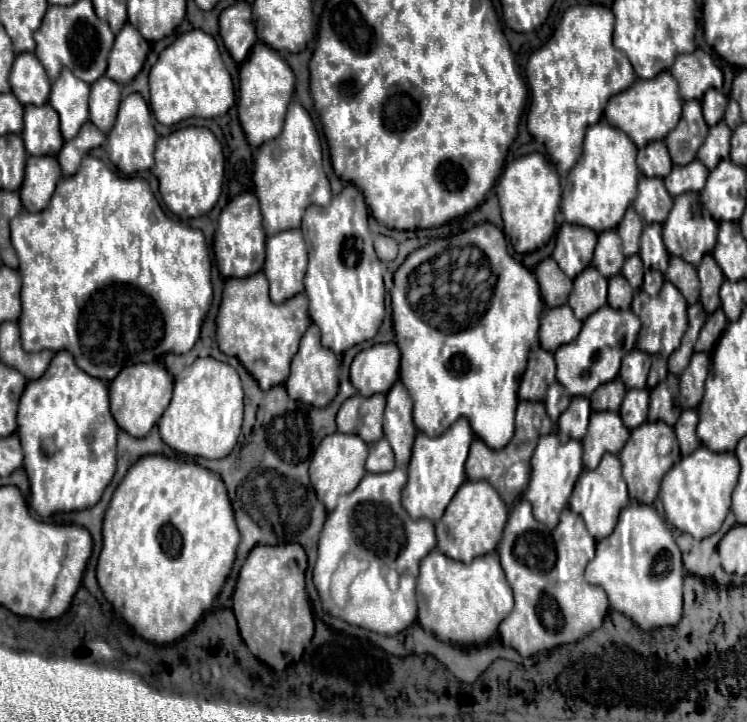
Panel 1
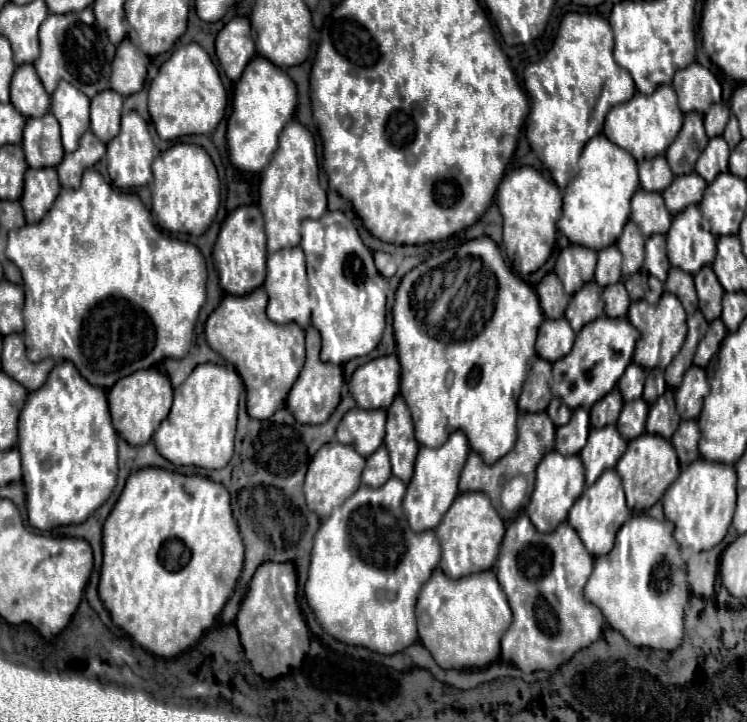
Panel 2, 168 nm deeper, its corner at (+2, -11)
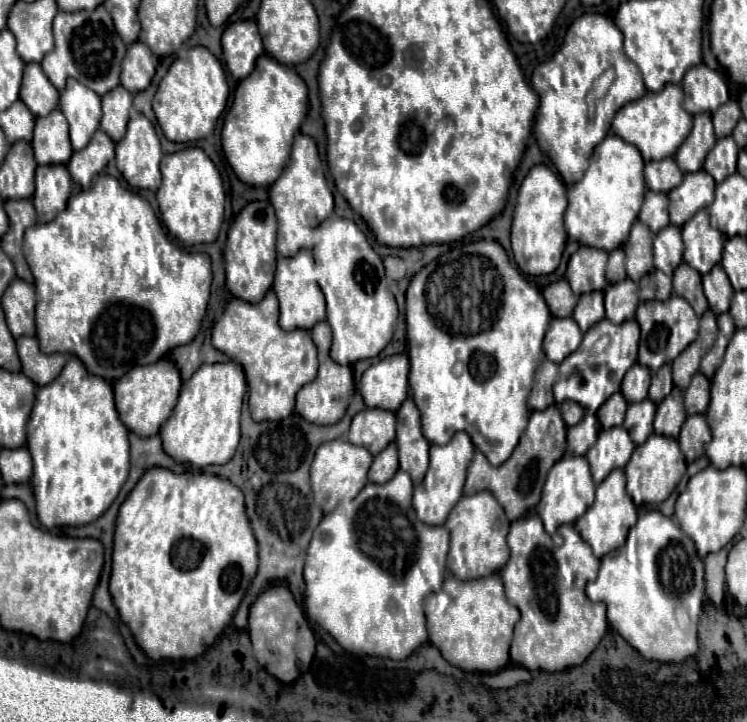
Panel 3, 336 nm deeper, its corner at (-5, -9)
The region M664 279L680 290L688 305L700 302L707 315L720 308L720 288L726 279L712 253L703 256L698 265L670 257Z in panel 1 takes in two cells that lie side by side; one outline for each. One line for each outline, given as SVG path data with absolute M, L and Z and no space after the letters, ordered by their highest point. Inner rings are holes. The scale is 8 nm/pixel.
M707 253L696 265L700 280L700 304L706 310L706 314L712 314L720 308L720 288L725 279L721 267L717 265L712 253Z
M672 256L670 257L668 268L664 272L664 279L680 290L688 305L696 304L700 301L700 280L696 265Z

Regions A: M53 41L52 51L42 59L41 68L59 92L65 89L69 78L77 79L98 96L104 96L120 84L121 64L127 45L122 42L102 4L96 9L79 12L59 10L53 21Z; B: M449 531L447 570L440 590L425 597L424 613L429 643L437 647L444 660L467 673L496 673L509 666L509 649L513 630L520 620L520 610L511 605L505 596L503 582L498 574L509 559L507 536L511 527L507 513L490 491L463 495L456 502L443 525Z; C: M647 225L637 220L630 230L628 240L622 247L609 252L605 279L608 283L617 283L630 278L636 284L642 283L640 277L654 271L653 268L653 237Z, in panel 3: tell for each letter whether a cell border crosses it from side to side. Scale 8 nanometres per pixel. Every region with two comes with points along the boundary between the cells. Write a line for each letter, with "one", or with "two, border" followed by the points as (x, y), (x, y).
A: one
B: two, border (448, 573), (450, 572), (462, 579), (497, 573)
C: two, border (620, 248), (624, 251), (626, 257), (624, 268), (627, 277)

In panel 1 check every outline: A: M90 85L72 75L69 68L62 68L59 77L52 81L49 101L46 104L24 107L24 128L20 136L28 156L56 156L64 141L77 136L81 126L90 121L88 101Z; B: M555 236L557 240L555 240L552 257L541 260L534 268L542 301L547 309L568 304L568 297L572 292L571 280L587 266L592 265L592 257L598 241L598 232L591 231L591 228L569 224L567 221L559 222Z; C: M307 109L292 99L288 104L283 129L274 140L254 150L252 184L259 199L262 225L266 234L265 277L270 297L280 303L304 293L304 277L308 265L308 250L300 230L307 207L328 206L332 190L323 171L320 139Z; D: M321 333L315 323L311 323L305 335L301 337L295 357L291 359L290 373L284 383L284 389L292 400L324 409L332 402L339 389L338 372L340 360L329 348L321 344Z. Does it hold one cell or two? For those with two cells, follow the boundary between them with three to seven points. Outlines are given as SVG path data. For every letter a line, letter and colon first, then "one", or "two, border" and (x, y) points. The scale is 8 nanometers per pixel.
A: two, border (47, 103), (58, 115), (59, 131), (64, 140)
B: two, border (551, 257), (558, 267), (571, 279)
C: two, border (299, 228), (283, 229), (266, 237)
D: one

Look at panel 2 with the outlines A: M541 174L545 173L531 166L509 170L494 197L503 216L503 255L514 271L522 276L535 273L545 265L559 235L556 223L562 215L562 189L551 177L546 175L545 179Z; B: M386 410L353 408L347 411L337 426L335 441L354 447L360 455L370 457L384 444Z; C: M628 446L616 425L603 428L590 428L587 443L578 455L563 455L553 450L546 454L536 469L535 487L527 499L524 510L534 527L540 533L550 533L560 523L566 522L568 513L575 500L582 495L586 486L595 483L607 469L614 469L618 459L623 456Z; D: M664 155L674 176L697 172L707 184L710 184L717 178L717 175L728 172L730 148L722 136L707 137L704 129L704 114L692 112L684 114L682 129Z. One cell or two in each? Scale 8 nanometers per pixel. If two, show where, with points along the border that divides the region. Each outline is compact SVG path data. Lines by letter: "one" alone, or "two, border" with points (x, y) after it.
A: one
B: one
C: two, border (578, 455), (582, 463), (586, 485)
D: two, border (710, 138), (694, 164), (694, 171)

